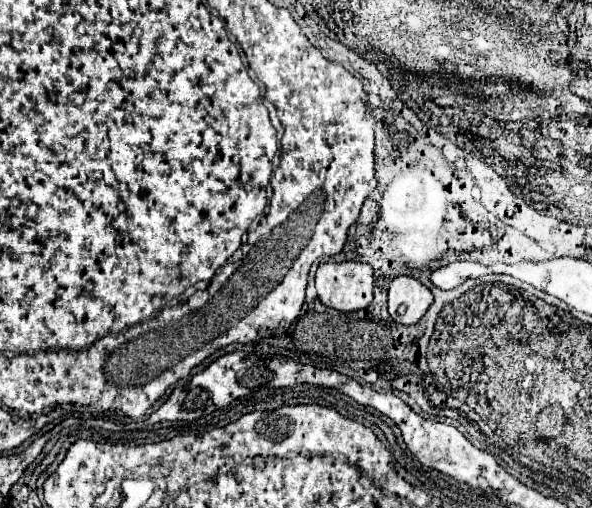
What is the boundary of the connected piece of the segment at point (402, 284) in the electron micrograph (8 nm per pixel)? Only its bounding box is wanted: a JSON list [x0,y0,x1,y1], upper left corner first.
[389,277,433,325]

